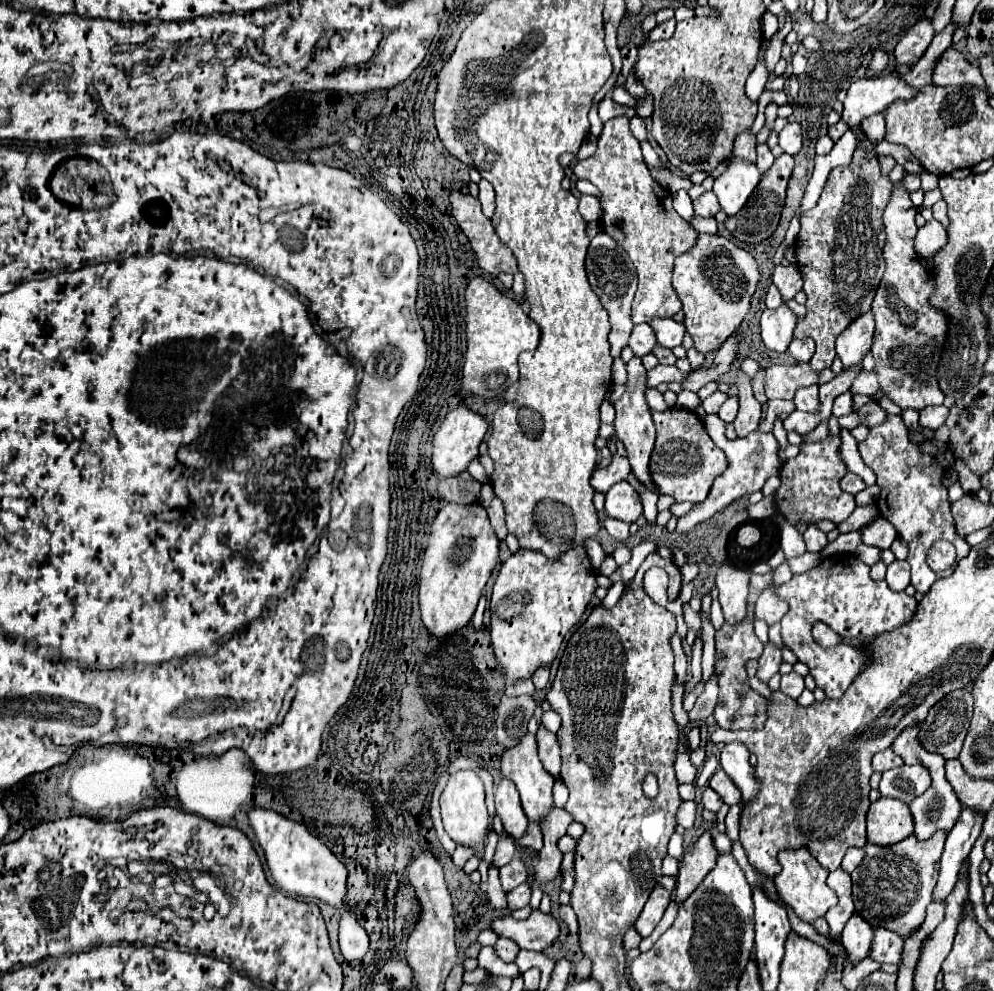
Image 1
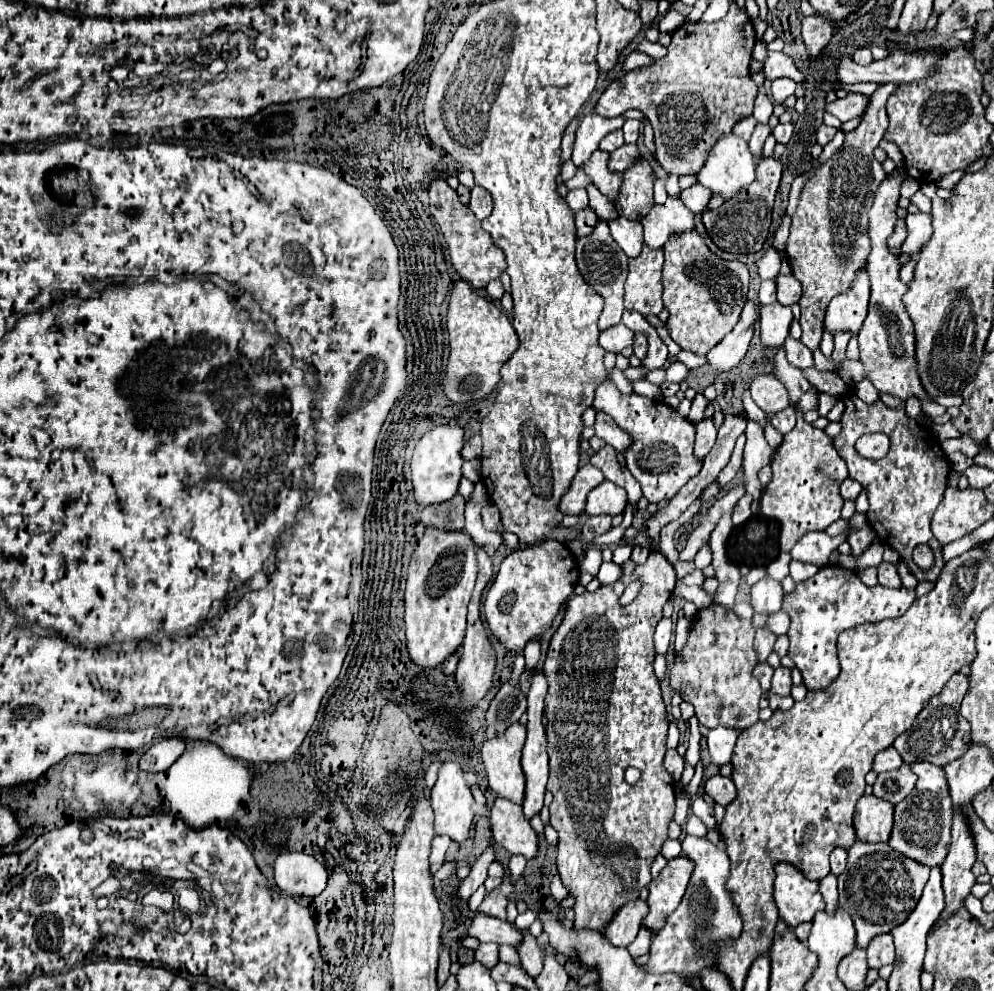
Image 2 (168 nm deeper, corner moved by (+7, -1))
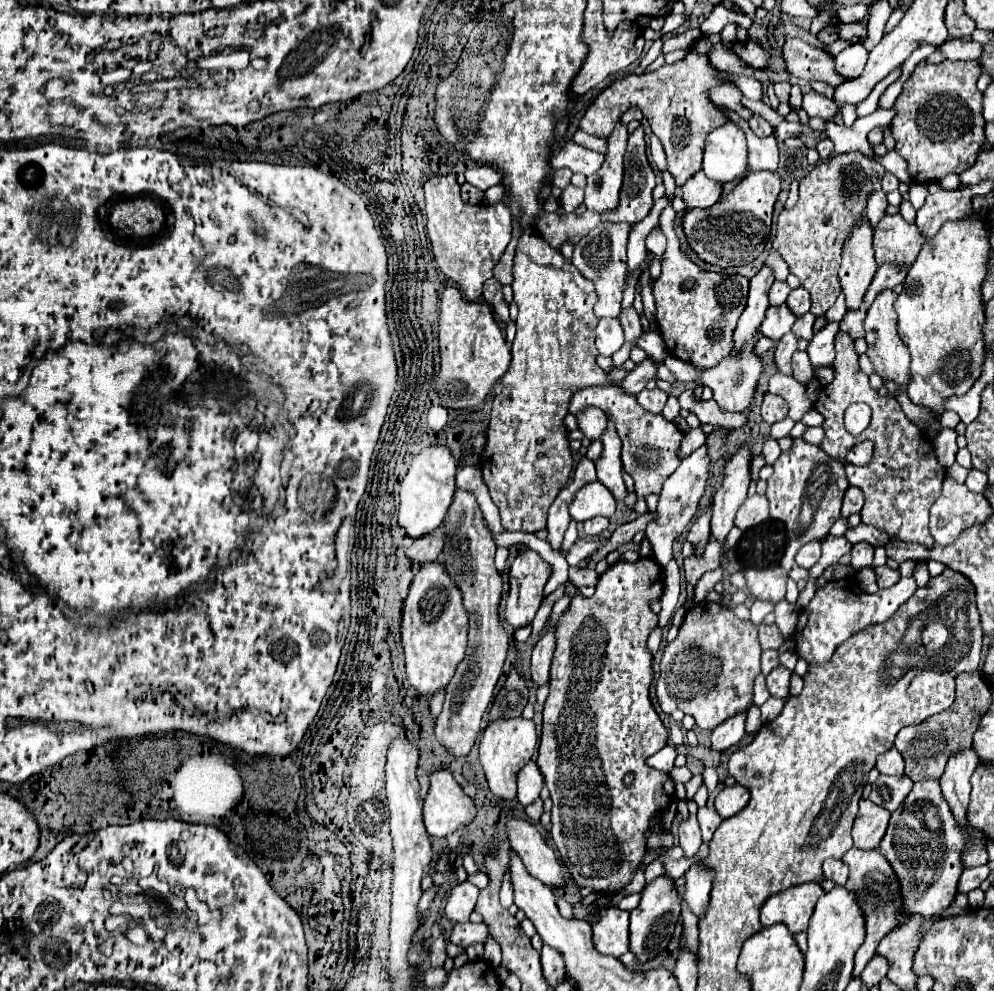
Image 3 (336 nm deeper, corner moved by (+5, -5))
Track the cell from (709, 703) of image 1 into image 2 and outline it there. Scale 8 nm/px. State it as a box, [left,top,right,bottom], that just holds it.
[686,716,700,766]

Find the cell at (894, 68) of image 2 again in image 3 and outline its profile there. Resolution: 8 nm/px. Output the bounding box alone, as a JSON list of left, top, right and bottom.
[784,38,848,88]

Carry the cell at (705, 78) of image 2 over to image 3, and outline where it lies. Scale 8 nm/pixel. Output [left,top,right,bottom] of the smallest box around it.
[580,46,732,186]

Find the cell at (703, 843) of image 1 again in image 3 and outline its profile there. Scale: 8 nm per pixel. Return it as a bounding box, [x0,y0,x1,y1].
[630,874,680,962]

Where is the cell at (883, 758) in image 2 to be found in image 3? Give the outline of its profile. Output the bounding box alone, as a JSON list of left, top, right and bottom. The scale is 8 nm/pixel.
[876,748,904,774]

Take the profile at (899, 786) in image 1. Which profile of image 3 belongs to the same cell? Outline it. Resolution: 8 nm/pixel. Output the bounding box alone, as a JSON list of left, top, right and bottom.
[870,774,914,812]

